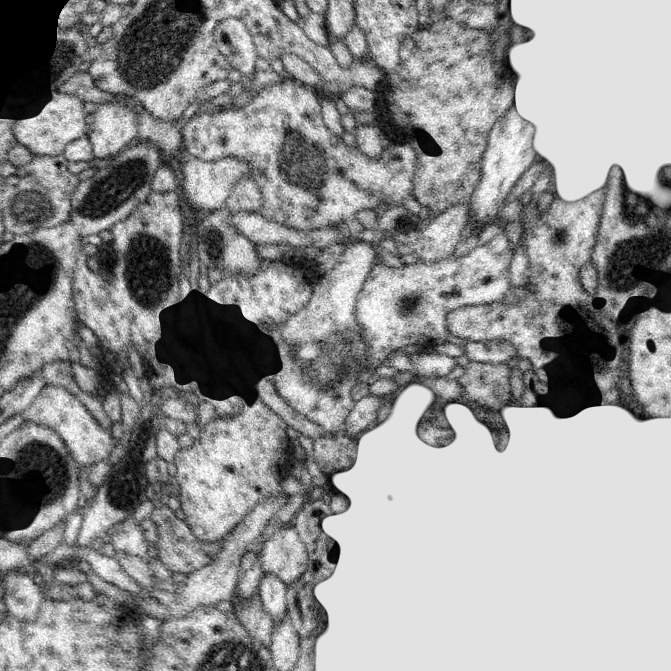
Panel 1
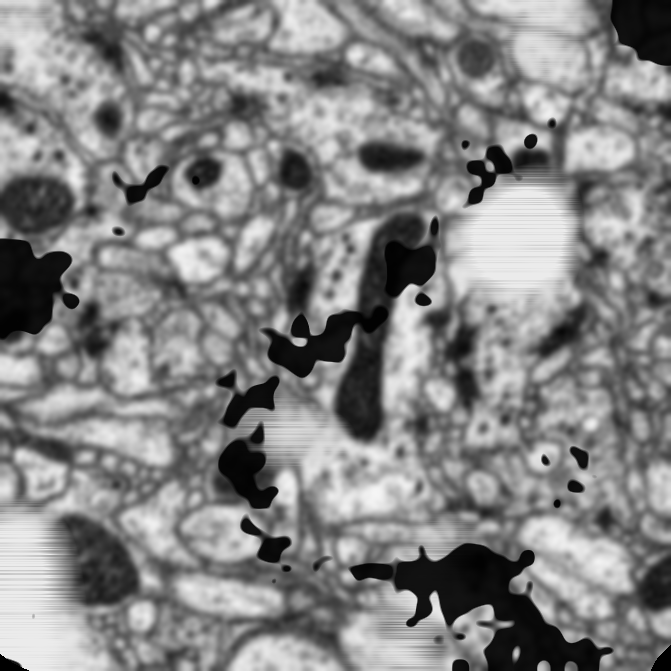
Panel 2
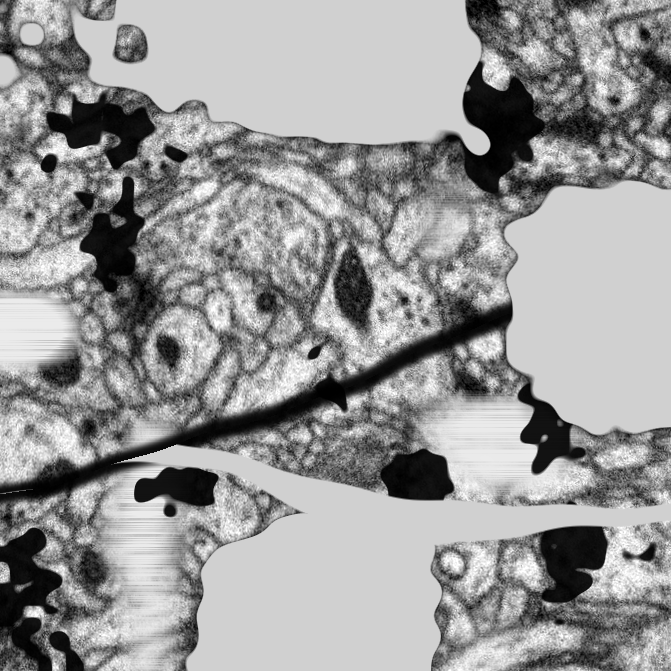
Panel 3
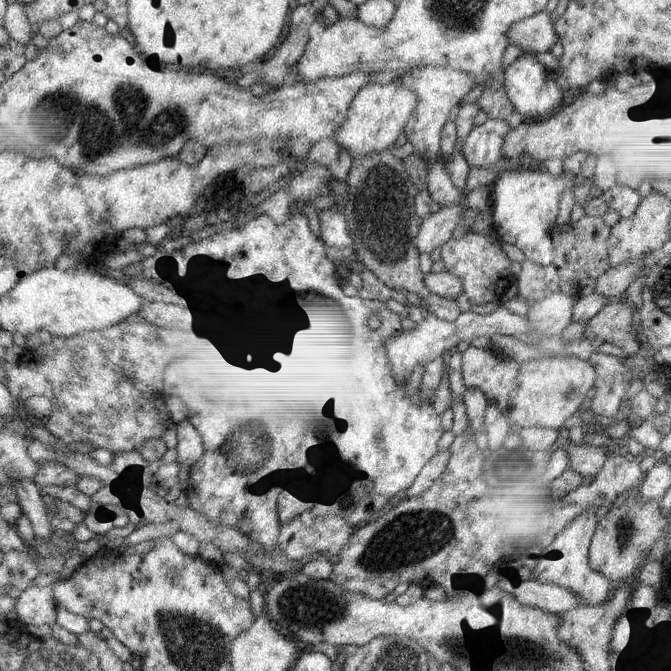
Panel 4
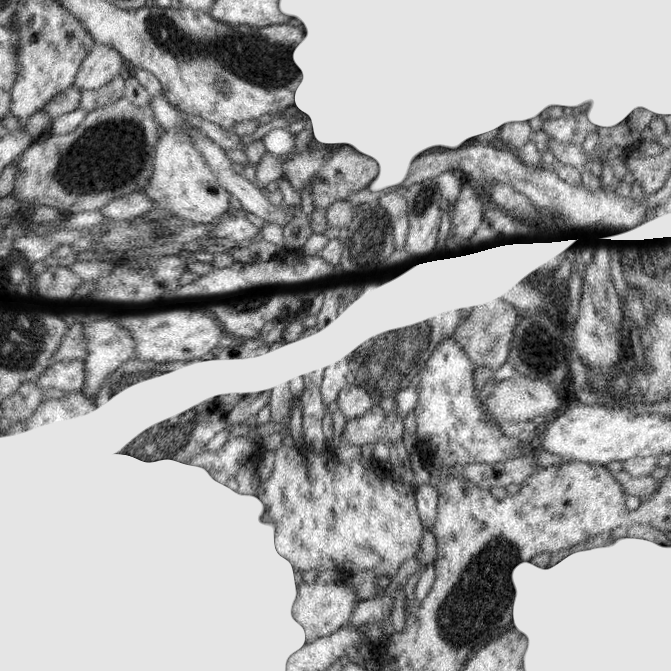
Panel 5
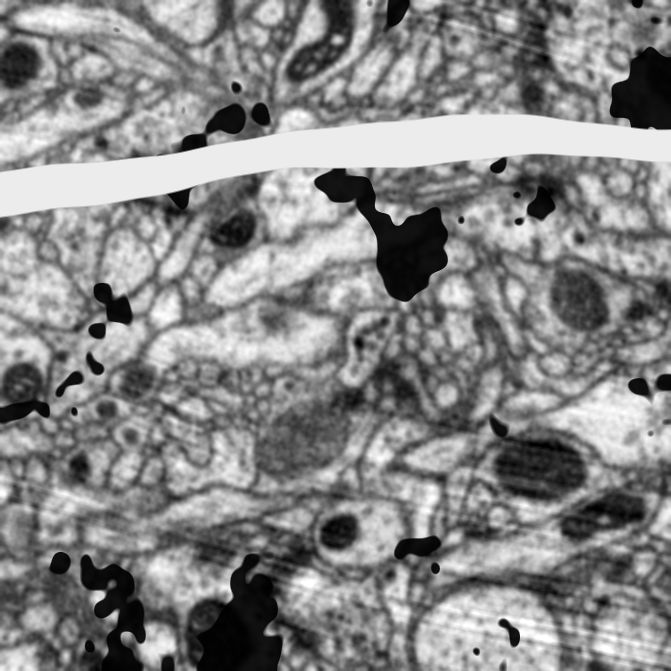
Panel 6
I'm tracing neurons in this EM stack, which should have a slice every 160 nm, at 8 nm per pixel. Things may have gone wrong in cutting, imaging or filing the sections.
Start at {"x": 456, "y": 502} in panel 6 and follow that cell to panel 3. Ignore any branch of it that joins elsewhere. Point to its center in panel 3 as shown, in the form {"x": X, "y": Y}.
{"x": 516, "y": 598}

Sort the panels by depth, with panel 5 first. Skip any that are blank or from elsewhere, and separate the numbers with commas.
5, 1, 4, 2, 3, 6

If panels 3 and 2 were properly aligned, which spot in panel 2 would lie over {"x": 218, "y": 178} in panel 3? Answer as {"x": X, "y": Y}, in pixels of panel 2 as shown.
{"x": 341, "y": 81}

